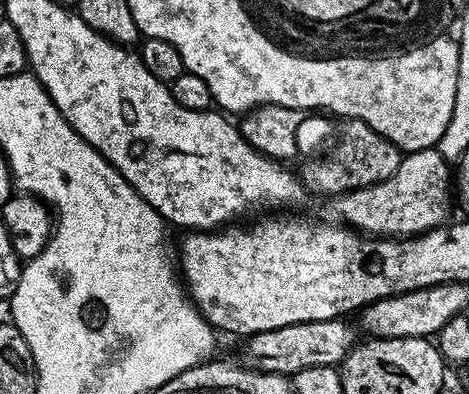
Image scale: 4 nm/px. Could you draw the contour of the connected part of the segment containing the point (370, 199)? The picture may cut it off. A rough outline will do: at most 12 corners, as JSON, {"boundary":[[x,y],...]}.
{"boundary":[[406,153],[392,179],[343,193],[337,220],[405,239],[452,209],[452,165]]}

